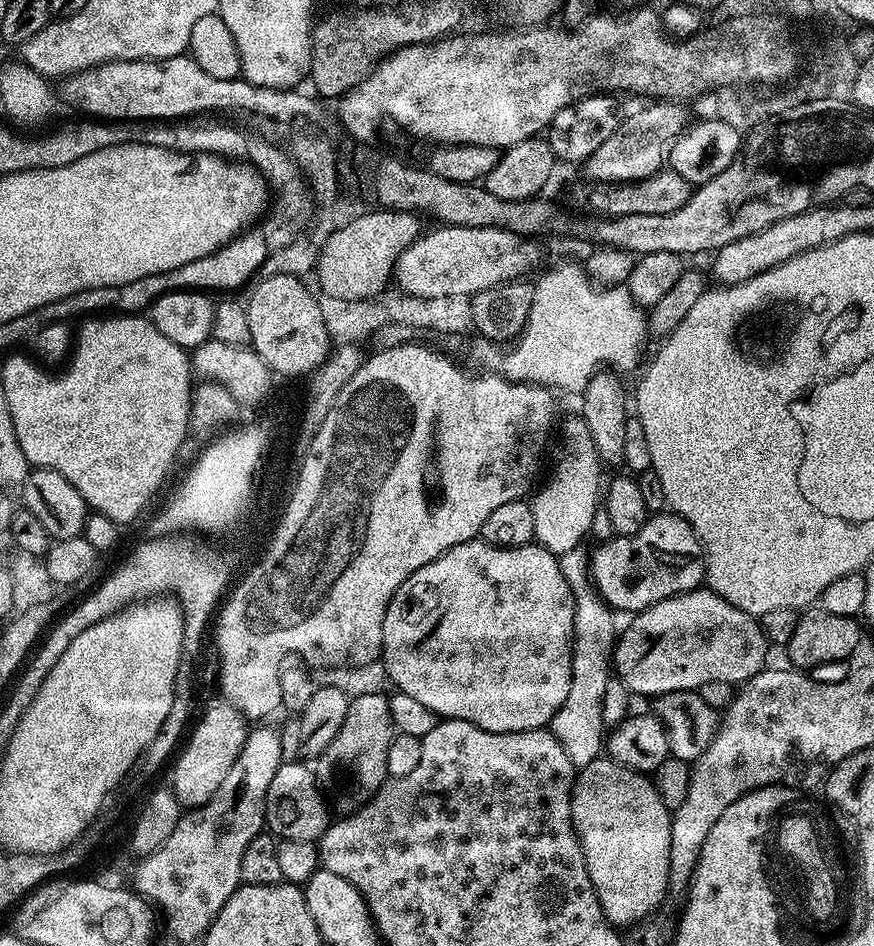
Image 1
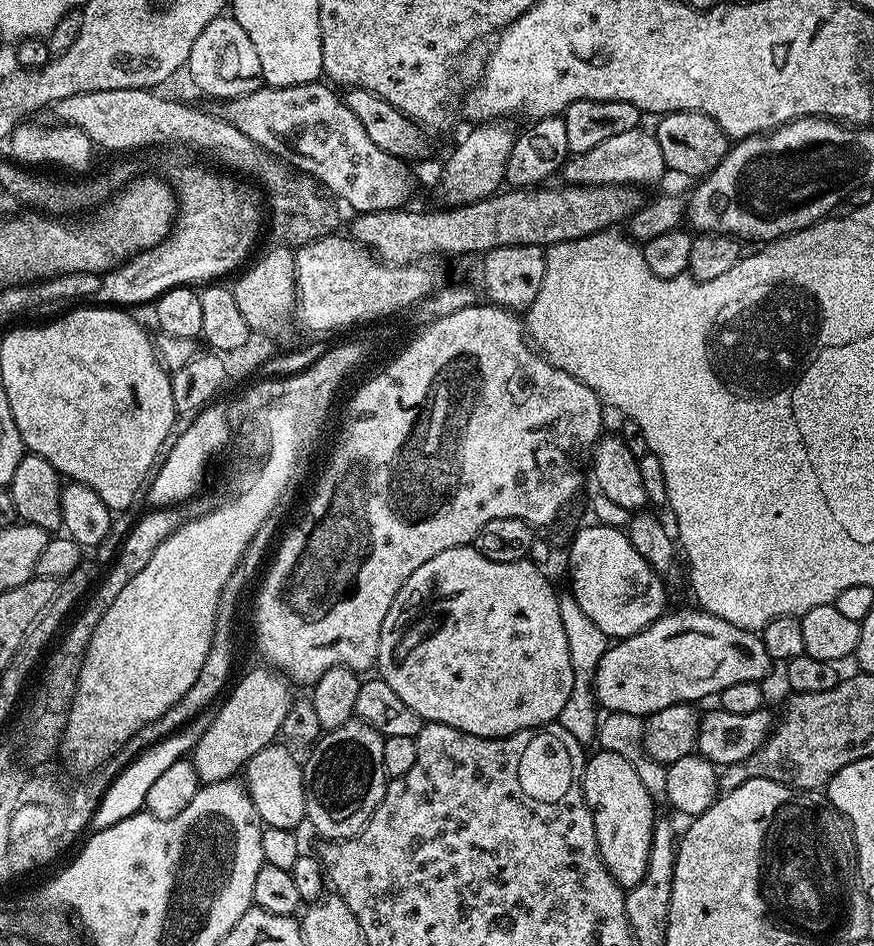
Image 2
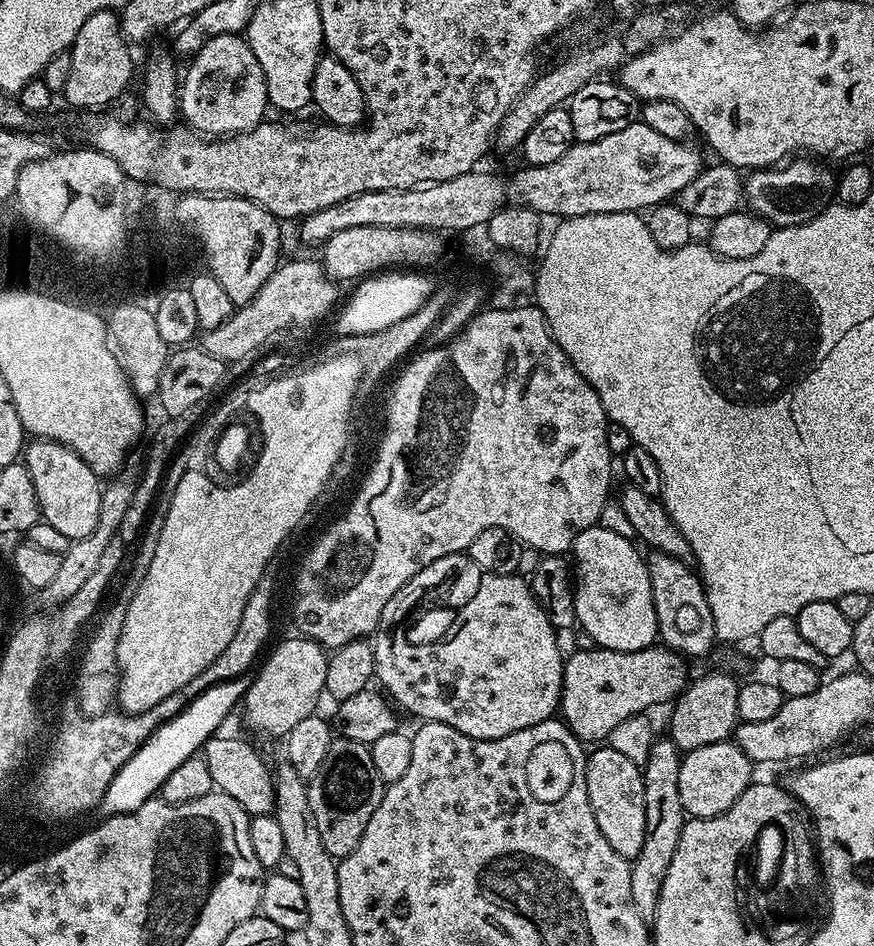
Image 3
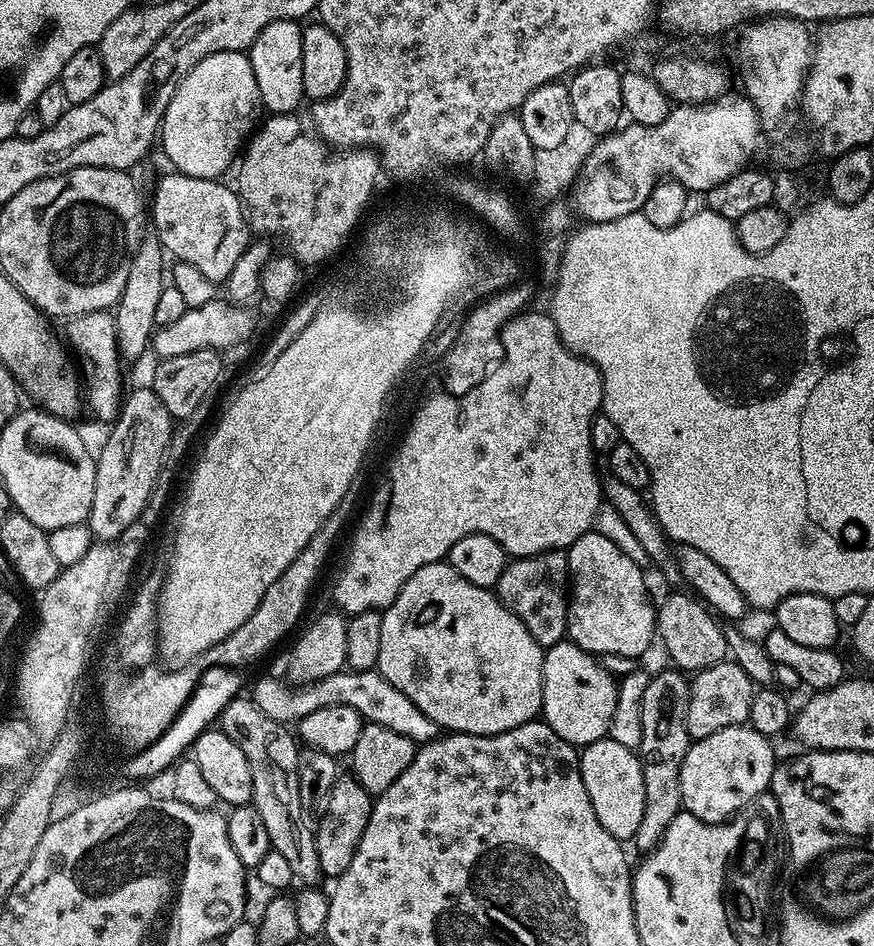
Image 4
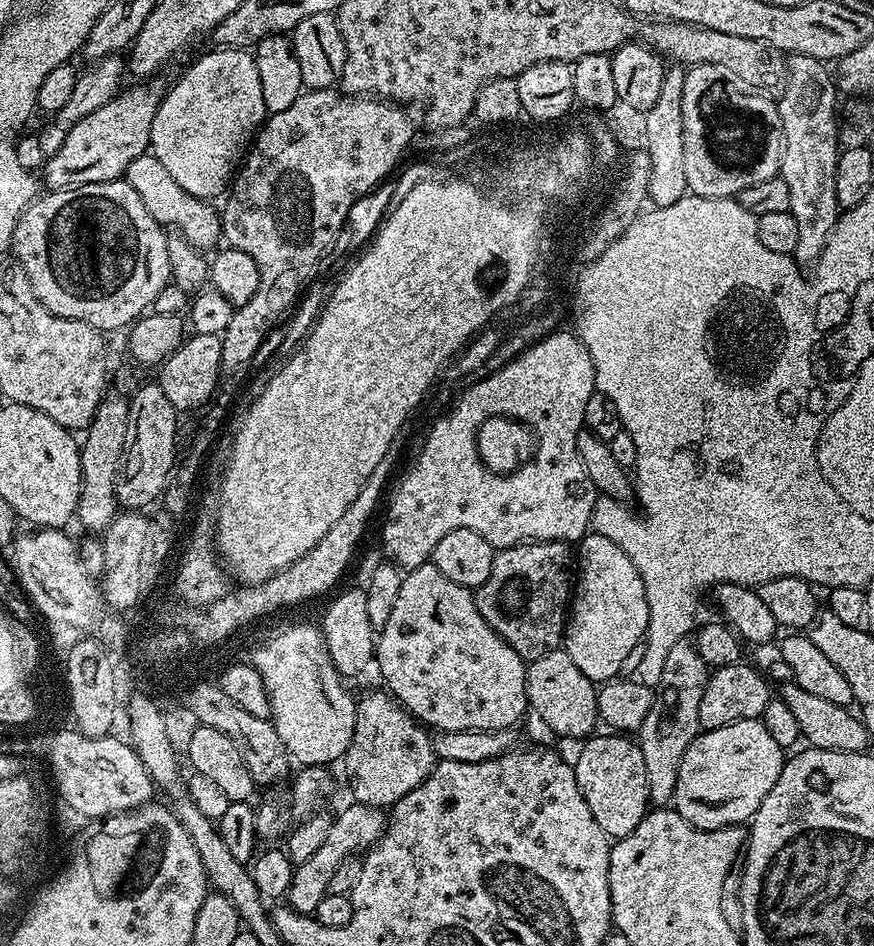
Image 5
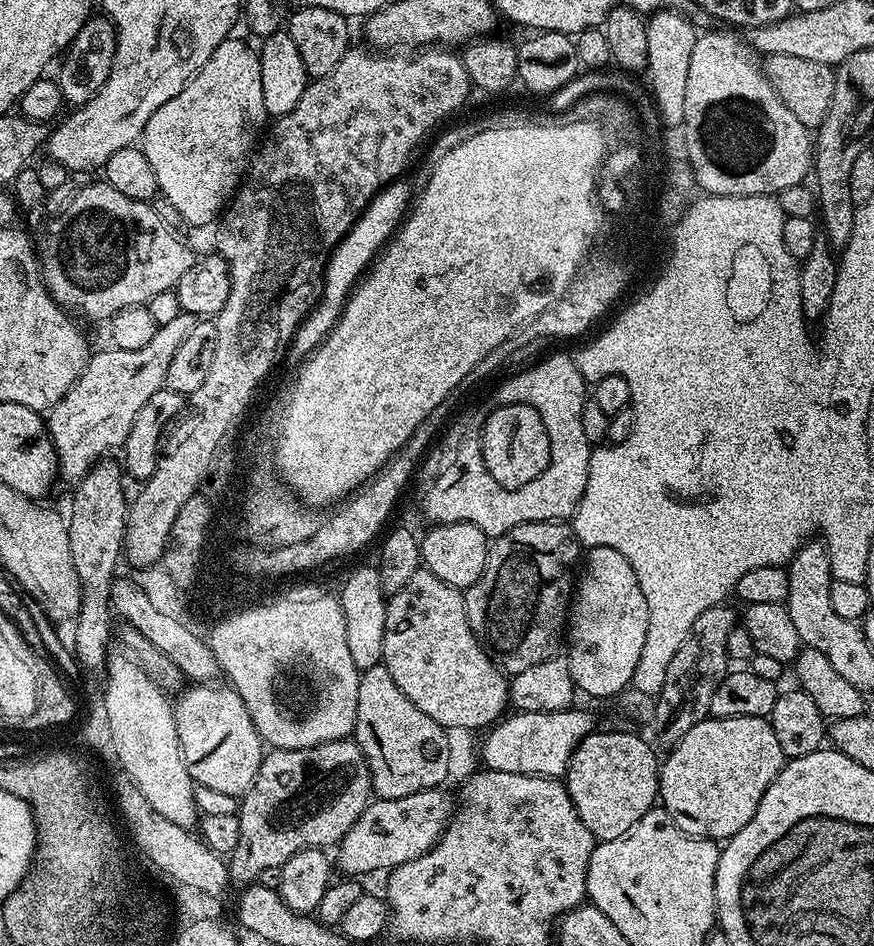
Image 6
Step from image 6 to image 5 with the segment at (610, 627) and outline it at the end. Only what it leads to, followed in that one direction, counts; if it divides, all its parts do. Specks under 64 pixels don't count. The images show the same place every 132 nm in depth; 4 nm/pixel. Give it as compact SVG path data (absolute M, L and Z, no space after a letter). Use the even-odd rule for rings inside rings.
M589 531L578 542L578 575L574 580L570 611L564 625L563 651L570 654L574 666L578 666L586 678L594 682L609 682L621 675L620 667L627 662L632 651L635 653L641 647L647 631L648 595L634 562L630 562L622 546L614 543L608 535Z

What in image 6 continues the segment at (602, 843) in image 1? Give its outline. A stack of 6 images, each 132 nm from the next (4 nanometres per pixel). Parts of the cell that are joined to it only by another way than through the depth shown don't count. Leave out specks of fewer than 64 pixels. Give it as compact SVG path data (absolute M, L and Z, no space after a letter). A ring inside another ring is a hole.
M595 730L577 746L568 764L566 773L568 793L574 802L578 818L586 822L586 830L592 832L597 841L624 836L657 803L660 791L660 769L658 756L640 736L632 732L601 732Z

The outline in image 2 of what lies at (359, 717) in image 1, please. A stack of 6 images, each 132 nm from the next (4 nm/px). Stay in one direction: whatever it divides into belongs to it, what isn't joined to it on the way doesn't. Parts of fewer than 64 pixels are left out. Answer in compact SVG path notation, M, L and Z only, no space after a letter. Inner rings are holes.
M358 719L347 720L342 726L325 731L311 745L308 761L303 761L304 797L307 823L324 842L349 840L370 822L374 810L388 789L388 775L382 766L384 737Z

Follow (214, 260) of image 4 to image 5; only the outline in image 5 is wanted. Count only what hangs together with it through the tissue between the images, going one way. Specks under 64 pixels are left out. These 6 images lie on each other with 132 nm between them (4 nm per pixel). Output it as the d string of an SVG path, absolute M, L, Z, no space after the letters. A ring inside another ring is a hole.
M145 154L134 158L134 162L130 162L128 167L126 179L130 186L134 186L134 190L138 190L138 198L142 198L142 206L146 206L146 210L161 226L181 231L193 249L217 247L216 239L219 241L222 236L221 213L217 209L215 212L209 201L200 200L196 196L191 196L186 190L182 190L182 186L178 186L174 178L166 174L166 166L162 166L162 162L158 162L156 156Z

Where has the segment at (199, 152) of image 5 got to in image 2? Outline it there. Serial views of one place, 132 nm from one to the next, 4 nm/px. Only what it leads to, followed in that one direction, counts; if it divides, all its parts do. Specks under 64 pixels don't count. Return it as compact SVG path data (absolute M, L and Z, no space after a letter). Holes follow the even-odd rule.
M228 14L214 18L214 22L210 22L210 26L198 34L194 50L190 50L187 72L198 91L213 96L219 102L246 96L258 91L264 84L262 62L258 62L258 50L254 50L254 42L250 42L246 30L242 30L242 26L238 26L238 22Z

